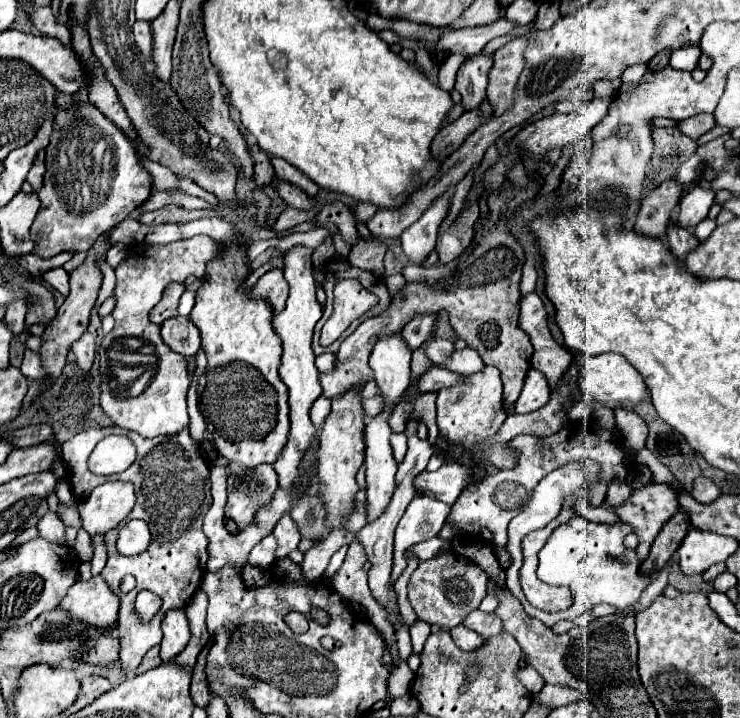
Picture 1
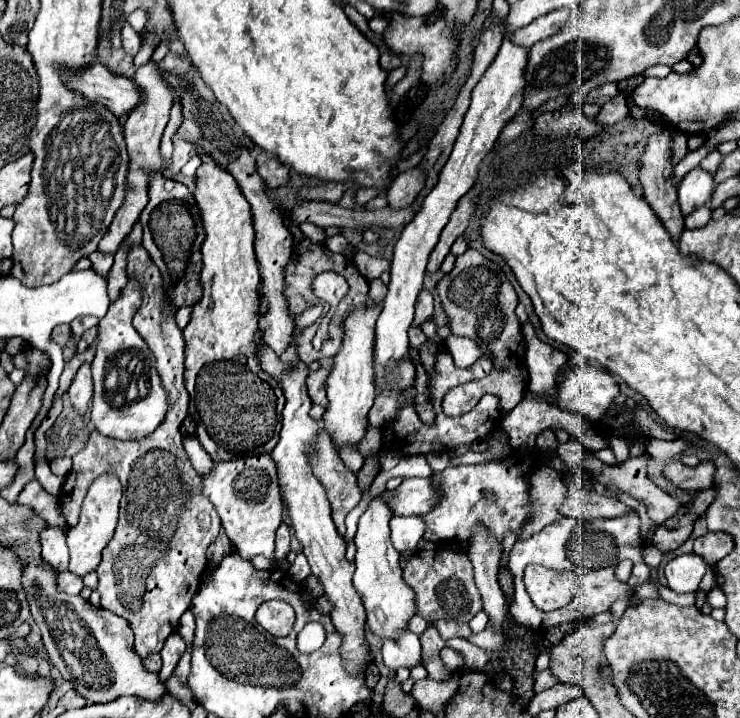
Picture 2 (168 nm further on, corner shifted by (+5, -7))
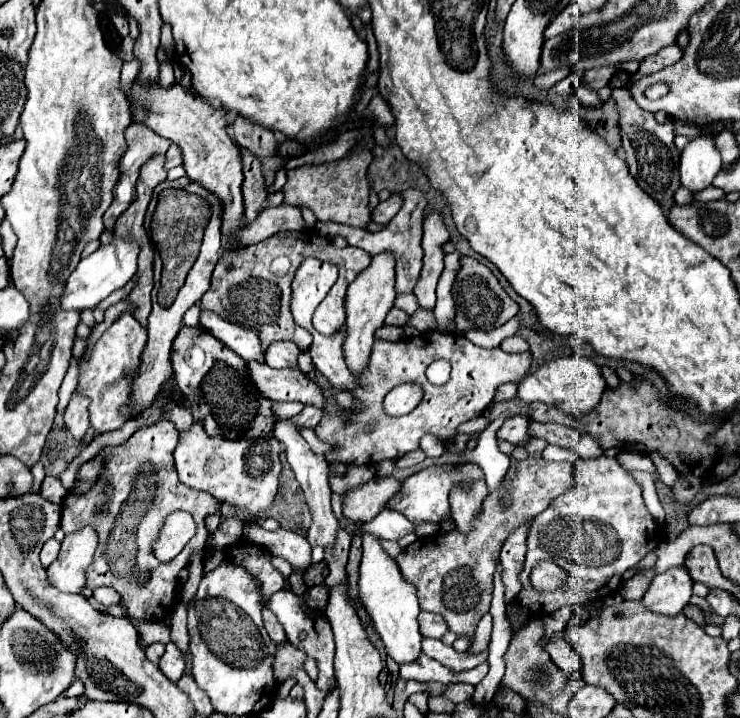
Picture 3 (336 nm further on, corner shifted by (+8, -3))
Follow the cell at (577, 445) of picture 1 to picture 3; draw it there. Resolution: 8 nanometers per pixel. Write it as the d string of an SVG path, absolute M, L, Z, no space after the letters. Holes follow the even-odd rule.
M465 463L465 465L433 465L427 467L411 477L407 477L405 481L401 481L401 491L389 499L389 507L395 511L401 511L403 515L407 515L413 521L443 521L449 515L449 491L453 487L453 483L471 483L475 479L481 479L483 471L479 465L475 463Z

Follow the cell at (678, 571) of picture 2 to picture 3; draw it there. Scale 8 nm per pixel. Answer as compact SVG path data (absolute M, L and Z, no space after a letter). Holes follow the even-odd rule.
M673 567L653 579L651 587L645 591L641 601L653 613L675 617L689 603L693 595L691 589L693 589L693 581L687 575L685 567Z

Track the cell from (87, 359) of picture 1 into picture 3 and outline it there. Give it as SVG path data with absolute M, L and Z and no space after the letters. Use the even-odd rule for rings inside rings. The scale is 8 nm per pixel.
M73 393L71 403L67 405L67 411L65 411L65 425L67 425L69 433L73 435L73 439L79 443L83 443L83 437L89 429L87 405L89 405L89 399L85 395Z

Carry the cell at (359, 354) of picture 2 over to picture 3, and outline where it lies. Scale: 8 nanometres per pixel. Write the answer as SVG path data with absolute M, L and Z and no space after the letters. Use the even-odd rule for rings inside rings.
M381 253L371 259L369 267L357 275L357 279L349 285L347 289L347 299L345 299L345 311L347 311L347 321L345 321L345 359L349 369L359 375L363 367L367 365L371 345L375 341L375 331L383 327L387 311L393 307L397 293L395 293L395 259L389 253Z

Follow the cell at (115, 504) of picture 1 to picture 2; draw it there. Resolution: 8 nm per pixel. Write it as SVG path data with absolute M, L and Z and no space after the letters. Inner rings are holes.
M106 473L100 475L92 487L88 489L88 495L84 499L82 511L80 511L80 521L72 531L68 531L68 547L70 547L70 565L68 571L84 577L86 573L94 571L100 563L100 553L108 545L108 541L114 535L114 529L118 525L118 513L120 513L120 497L122 497L122 487L120 481Z

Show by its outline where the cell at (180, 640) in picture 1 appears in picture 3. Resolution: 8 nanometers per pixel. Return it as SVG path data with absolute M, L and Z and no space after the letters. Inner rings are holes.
M167 643L167 649L165 649L165 655L161 657L161 663L159 663L159 669L167 675L167 679L171 681L179 681L183 671L185 671L185 661L183 661L183 655L181 651L177 649L175 643Z

